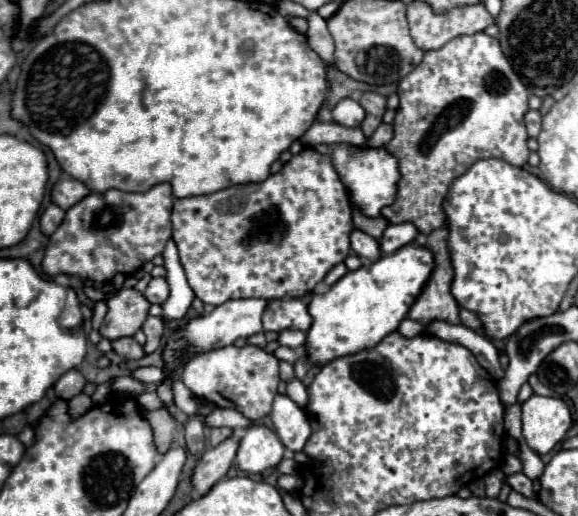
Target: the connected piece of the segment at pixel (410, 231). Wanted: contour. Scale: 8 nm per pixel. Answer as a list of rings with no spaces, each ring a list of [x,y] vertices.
[[[399,223],[399,225],[389,225],[381,237],[381,251],[383,253],[393,253],[409,243],[413,243],[417,239],[419,231],[415,229],[415,225],[407,223]]]

